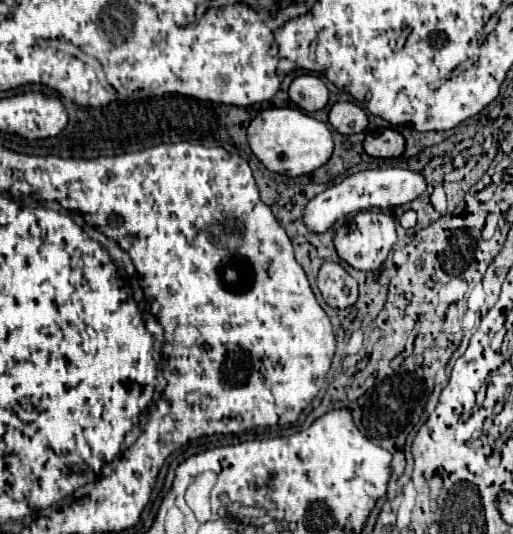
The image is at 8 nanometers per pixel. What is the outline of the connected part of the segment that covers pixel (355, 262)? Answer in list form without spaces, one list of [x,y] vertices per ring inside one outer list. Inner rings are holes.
[[[359,211],[351,221],[343,223],[343,227],[337,231],[333,243],[343,261],[347,261],[351,267],[361,271],[375,271],[383,265],[389,251],[393,249],[397,241],[395,223],[393,217],[383,211]]]

